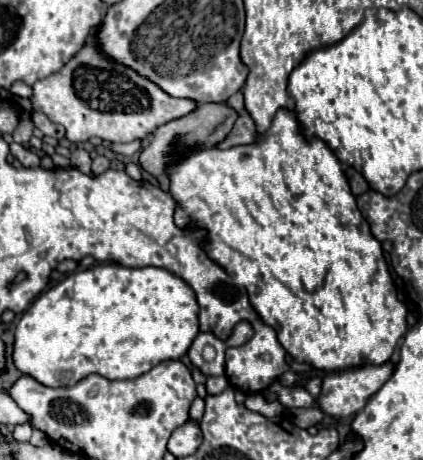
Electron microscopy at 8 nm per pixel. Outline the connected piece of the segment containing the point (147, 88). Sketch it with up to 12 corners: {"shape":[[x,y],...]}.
{"shape":[[95,31],[33,85],[73,143],[147,139],[195,109],[101,55]]}

